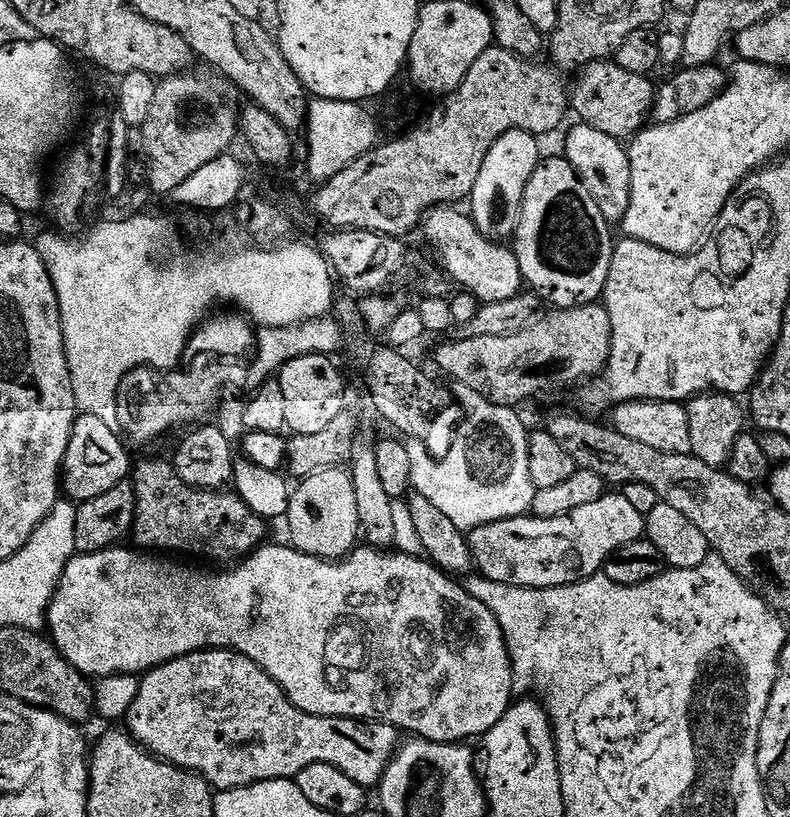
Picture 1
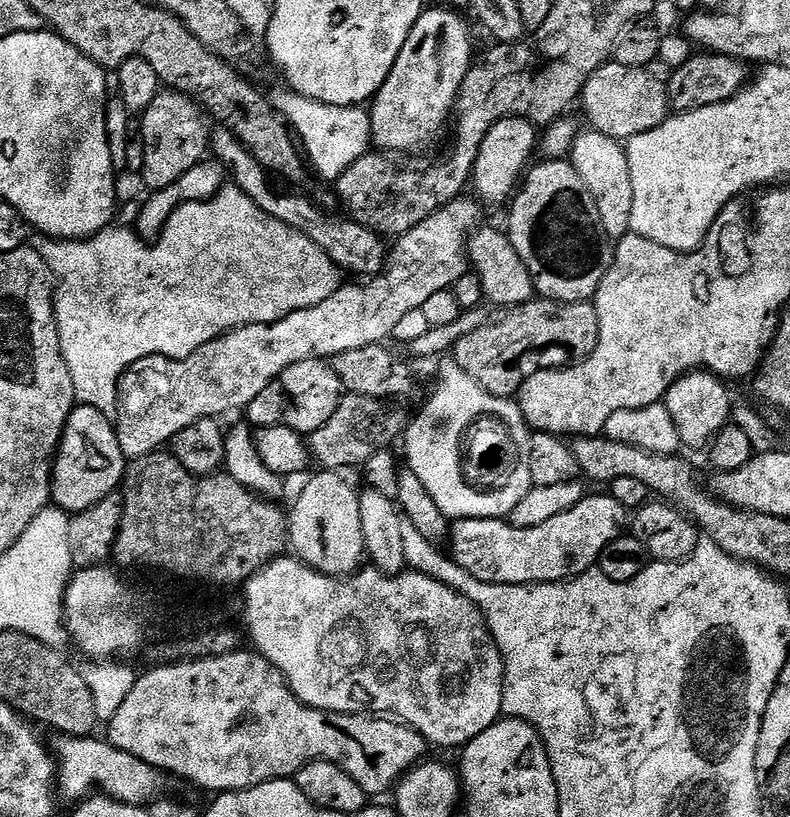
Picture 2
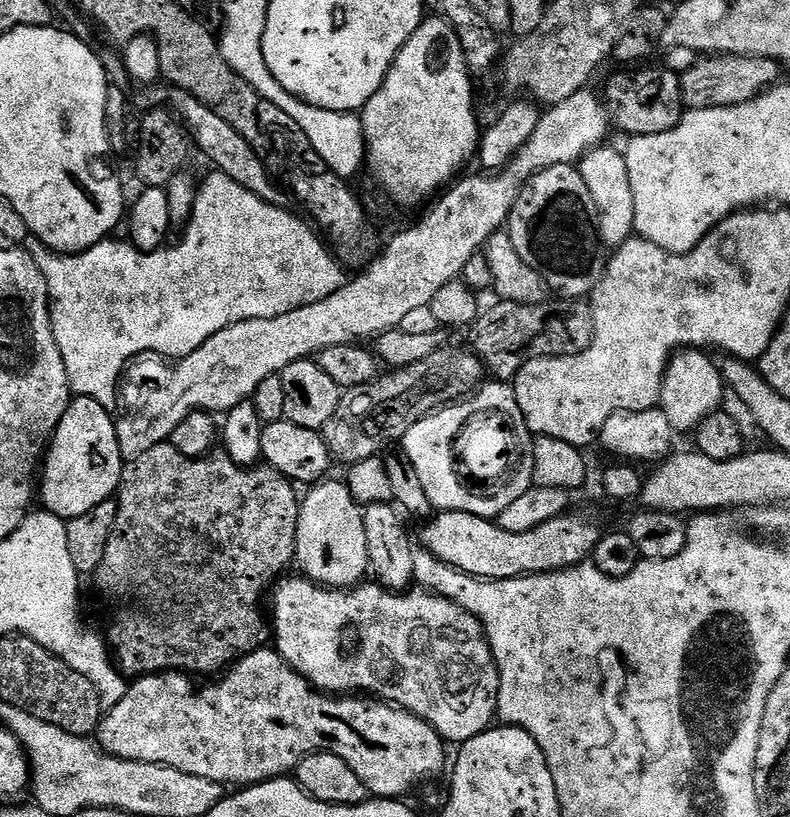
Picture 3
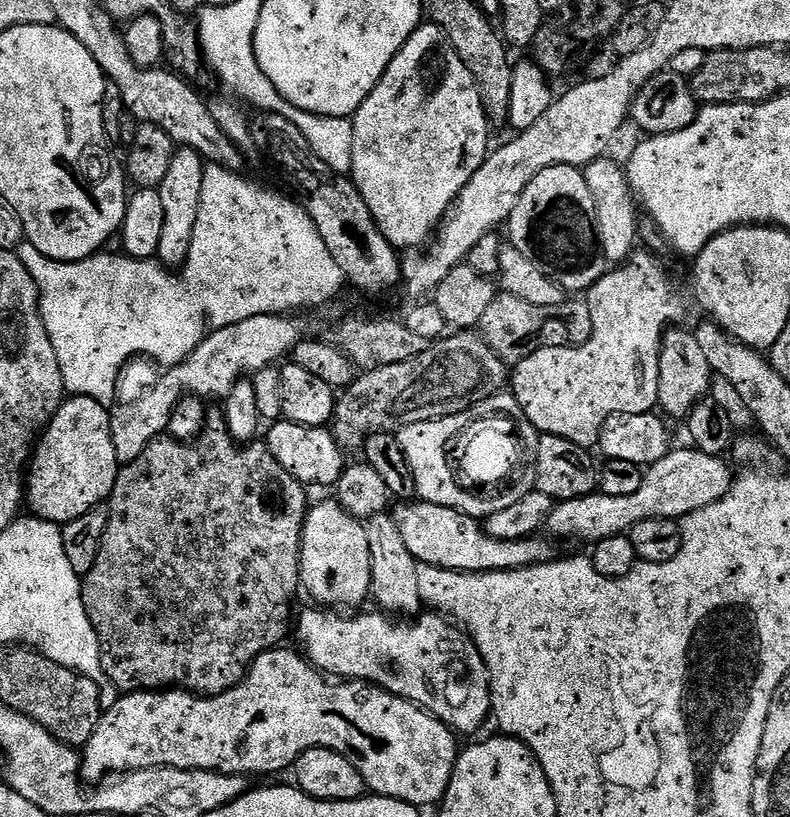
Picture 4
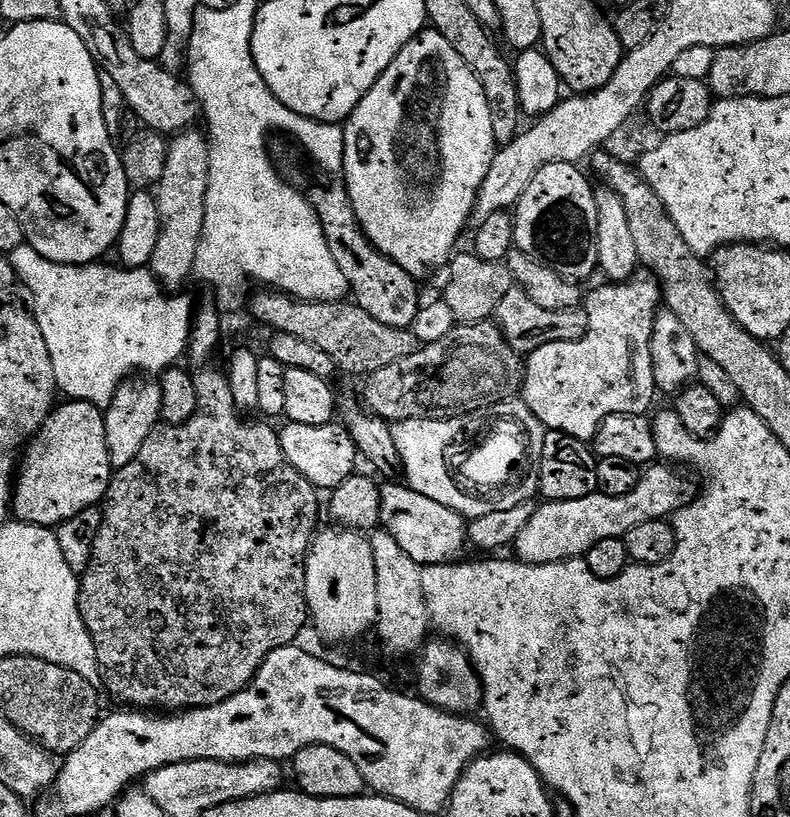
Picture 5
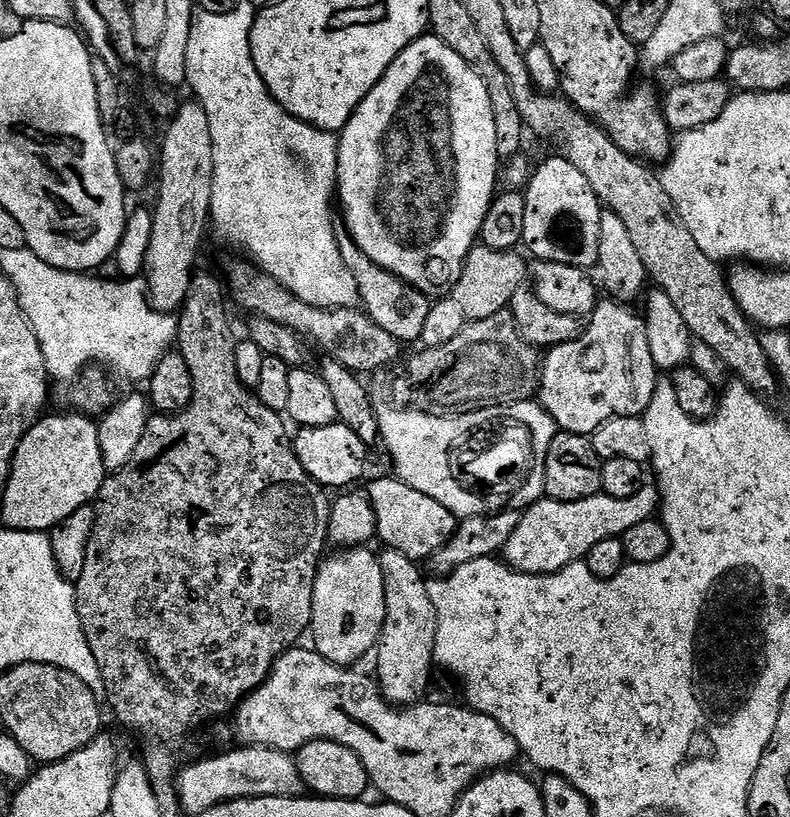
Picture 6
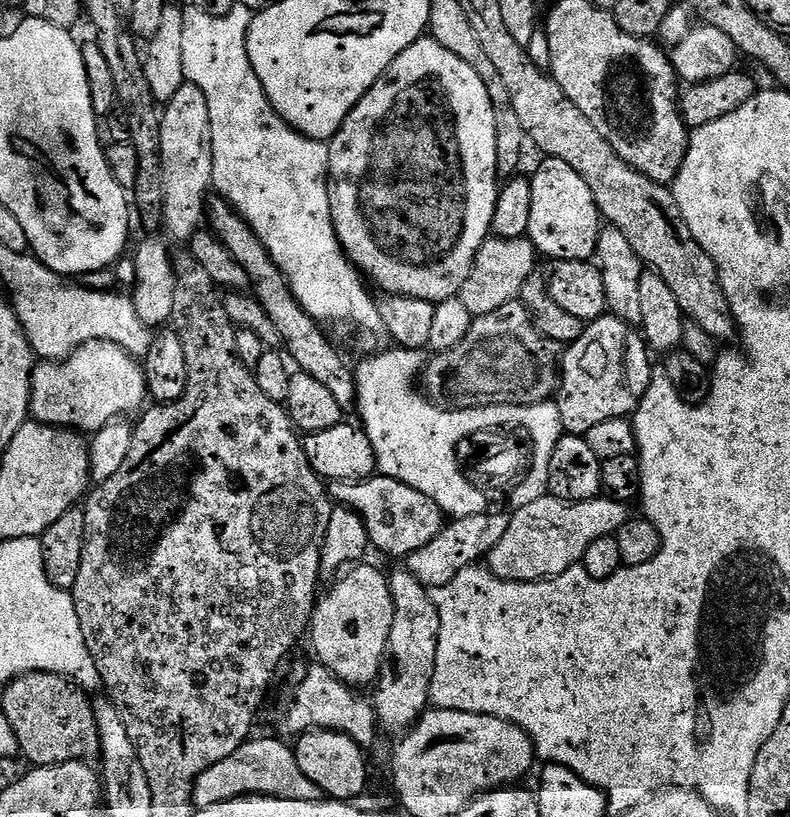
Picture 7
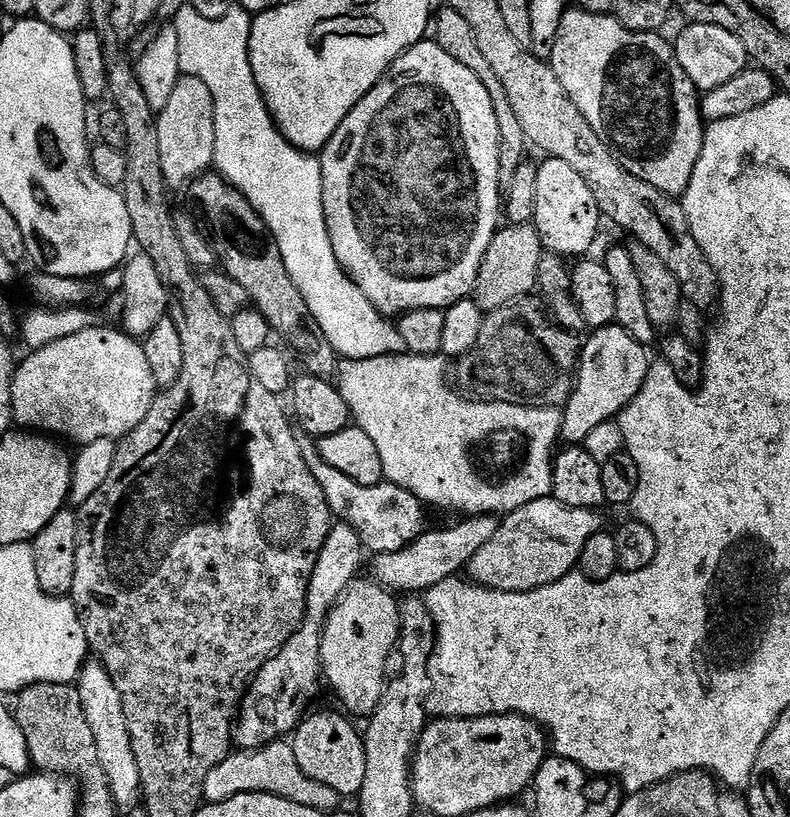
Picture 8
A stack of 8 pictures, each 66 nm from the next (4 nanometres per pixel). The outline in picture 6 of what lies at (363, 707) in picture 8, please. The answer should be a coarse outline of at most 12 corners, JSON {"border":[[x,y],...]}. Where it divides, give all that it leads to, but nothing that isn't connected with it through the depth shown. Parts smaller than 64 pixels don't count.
{"border":[[371,547],[321,559],[311,647],[356,666],[380,640],[385,586]]}

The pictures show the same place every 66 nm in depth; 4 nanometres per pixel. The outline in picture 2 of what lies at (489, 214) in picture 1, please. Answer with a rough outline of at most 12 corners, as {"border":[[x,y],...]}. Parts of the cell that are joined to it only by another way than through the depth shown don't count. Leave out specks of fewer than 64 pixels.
{"border":[[517,116],[486,134],[472,171],[485,205],[513,199],[538,148]]}

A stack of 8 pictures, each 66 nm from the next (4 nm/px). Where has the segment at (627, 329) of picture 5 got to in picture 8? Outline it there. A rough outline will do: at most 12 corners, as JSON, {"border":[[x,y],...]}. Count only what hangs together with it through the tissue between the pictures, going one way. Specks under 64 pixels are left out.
{"border":[[615,322],[583,341],[560,435],[572,446],[642,390],[649,349]]}

